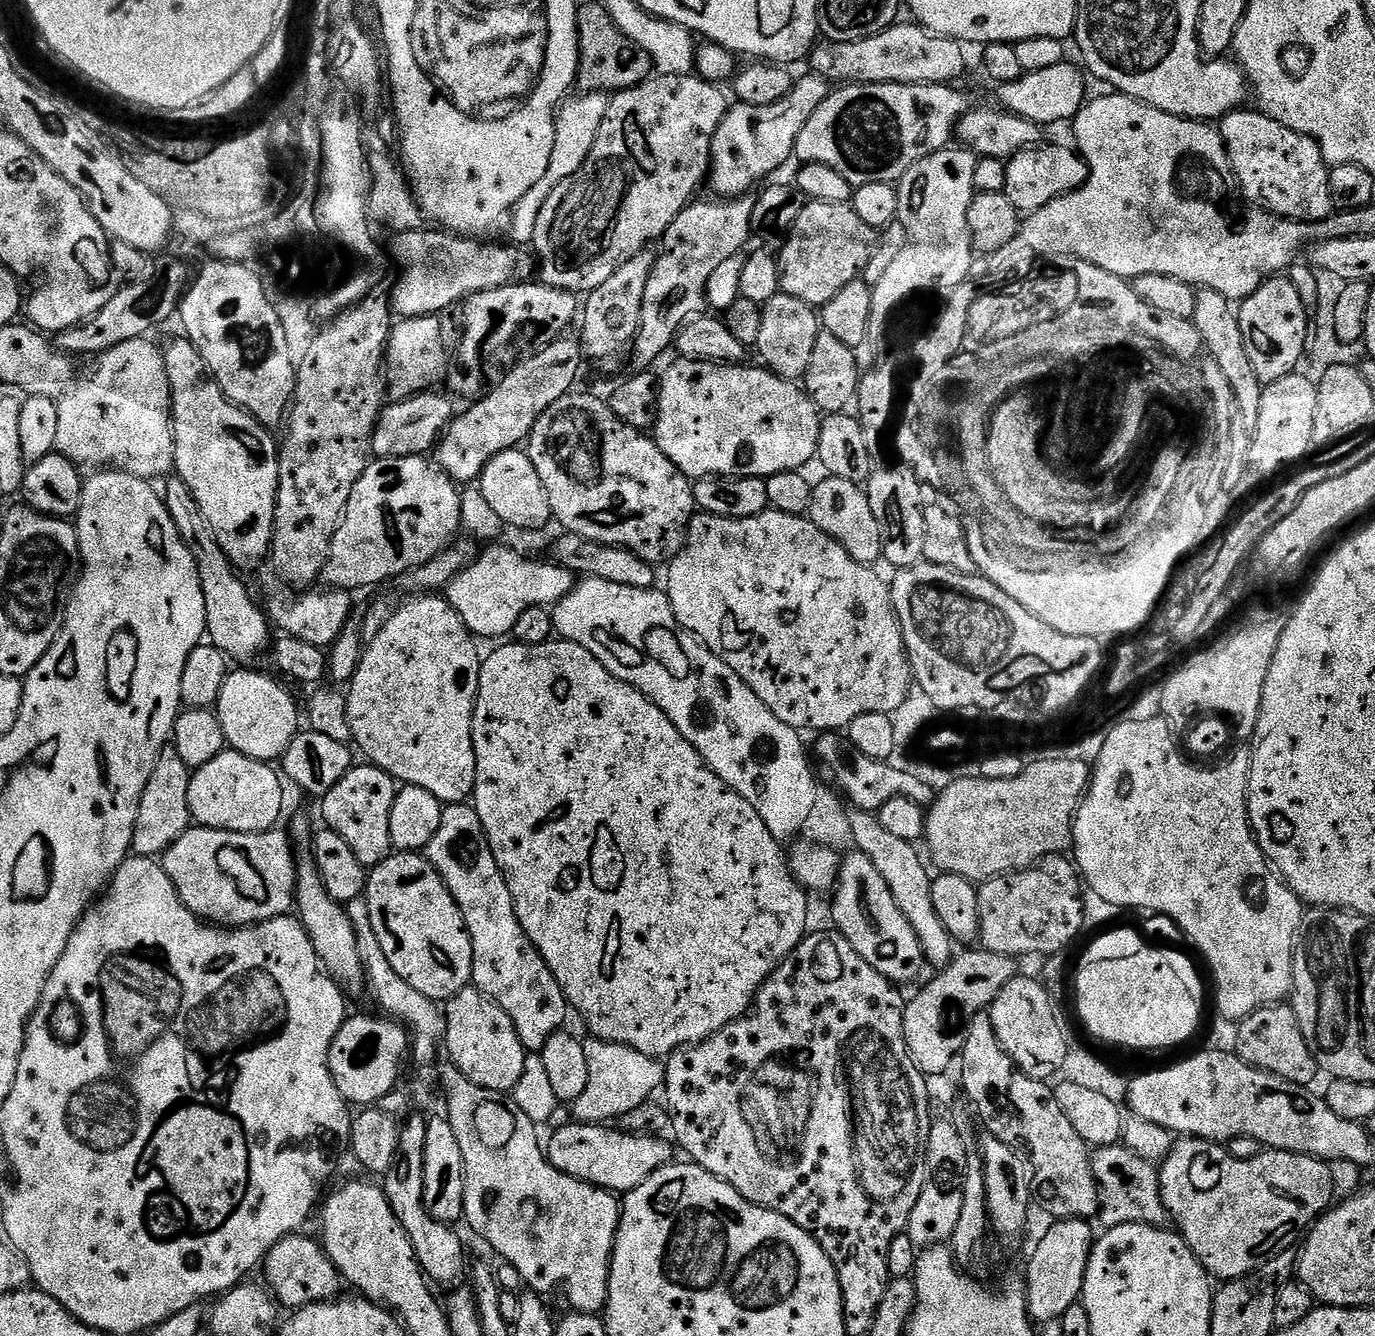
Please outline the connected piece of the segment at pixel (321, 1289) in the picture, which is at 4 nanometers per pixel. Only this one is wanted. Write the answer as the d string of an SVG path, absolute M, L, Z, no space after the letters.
M305 1234L287 1236L268 1251L262 1265L262 1273L268 1281L267 1287L275 1299L288 1307L288 1310L305 1308L311 1304L323 1304L325 1300L334 1300L341 1295L342 1277L326 1255L323 1247L316 1244Z

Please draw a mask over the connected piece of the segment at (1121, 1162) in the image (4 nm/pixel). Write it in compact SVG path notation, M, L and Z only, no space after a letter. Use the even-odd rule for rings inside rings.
M1119 1144L1110 1147L1097 1148L1093 1151L1092 1174L1095 1176L1096 1189L1100 1192L1100 1210L1098 1220L1104 1223L1105 1229L1123 1224L1149 1224L1155 1228L1168 1228L1170 1217L1162 1202L1159 1169L1153 1161L1148 1161L1130 1151L1127 1145Z

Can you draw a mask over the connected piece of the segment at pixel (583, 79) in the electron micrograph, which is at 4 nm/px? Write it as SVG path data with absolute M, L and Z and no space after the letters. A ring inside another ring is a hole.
M598 2L581 3L576 10L576 33L578 34L578 66L576 67L575 87L581 93L603 92L615 94L624 92L649 79L653 75L652 59L646 50L642 50L606 14L606 10Z

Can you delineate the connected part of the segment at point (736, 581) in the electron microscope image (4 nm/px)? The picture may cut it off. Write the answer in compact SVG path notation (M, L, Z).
M765 510L750 518L722 518L709 512L693 515L688 523L688 536L684 539L682 550L667 565L668 588L666 595L670 606L676 615L676 621L687 630L691 636L703 642L715 656L722 658L766 706L770 706L770 714L774 718L782 718L786 726L797 730L809 728L812 734L835 732L847 729L854 718L861 714L890 713L906 700L906 696L914 681L912 668L908 664L908 651L902 638L900 619L892 605L892 590L887 579L883 580L875 571L875 567L860 564L834 538L830 538L808 516L782 514L775 510Z

